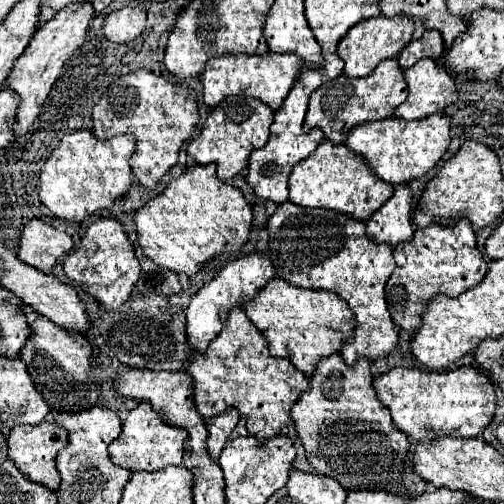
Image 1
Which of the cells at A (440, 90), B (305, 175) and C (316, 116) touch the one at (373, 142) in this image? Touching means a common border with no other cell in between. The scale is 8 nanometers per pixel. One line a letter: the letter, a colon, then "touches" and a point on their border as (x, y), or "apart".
A: touches (418, 118)
B: touches (367, 165)
C: touches (364, 122)

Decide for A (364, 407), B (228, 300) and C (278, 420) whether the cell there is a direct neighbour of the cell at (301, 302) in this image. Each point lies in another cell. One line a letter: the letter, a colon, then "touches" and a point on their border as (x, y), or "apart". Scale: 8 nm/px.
A: touches (319, 361)
B: touches (257, 291)
C: touches (267, 344)

